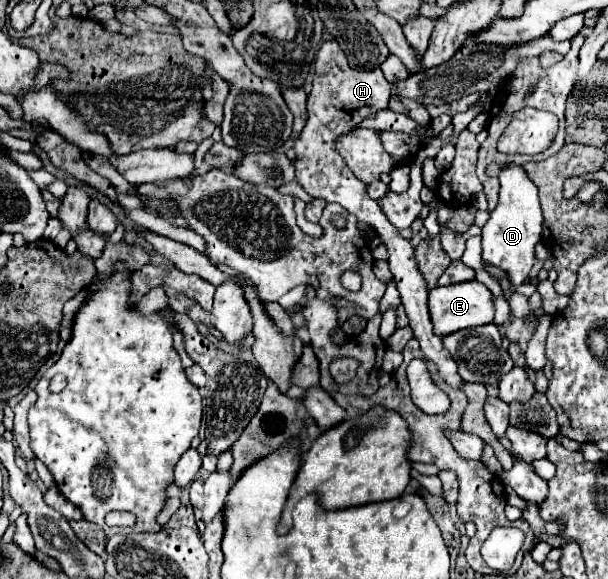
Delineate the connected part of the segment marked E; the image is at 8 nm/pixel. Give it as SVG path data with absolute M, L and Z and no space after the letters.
M477 279L447 285L447 287L435 287L429 291L429 311L431 311L435 335L441 335L441 337L449 335L451 331L487 325L487 323L493 323L493 315L495 315L493 293Z

